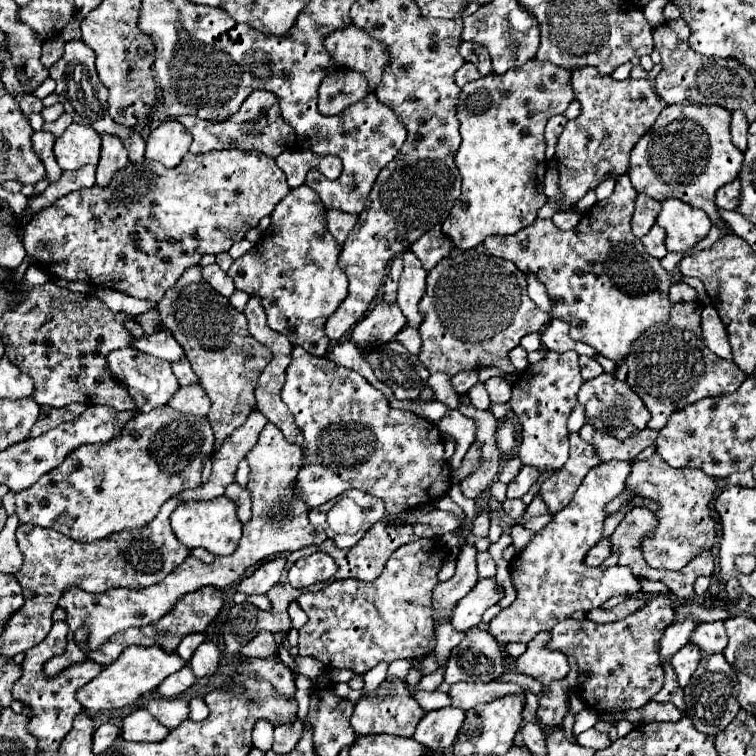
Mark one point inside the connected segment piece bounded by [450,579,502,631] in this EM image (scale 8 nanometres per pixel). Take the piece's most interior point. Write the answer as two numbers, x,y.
468,612

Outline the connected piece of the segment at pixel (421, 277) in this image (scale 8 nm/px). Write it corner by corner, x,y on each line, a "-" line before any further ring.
404,251
402,259
404,259
404,271
400,275
396,301
398,301
404,317
408,319
408,323
418,327
422,323
422,315
418,313
418,301
426,289
426,271
422,269
422,265
420,265
418,257
414,257
414,253

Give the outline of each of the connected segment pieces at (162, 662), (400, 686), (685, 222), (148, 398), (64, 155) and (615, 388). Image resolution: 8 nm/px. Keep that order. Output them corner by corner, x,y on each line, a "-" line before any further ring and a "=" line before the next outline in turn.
158,645
154,647
126,647
120,657
106,665
86,687
78,689
76,699
84,709
106,711
132,705
144,694
157,688
168,675
182,669
186,663
176,653
166,653
=
388,677
386,681
380,683
380,687
374,693
364,693
364,697
354,707
354,715
350,723
356,733
370,733
370,735
390,733
390,735
400,735
400,737
412,737
422,717
424,717
424,711
408,693
406,683
398,677
=
674,197
662,201
656,223
666,229
666,247
672,253
686,253
706,239
710,231
710,219
702,209
694,209
=
126,347
126,349
112,351
108,355
108,369
110,369
112,375
116,375
118,381
126,383
132,399
138,405
138,411
144,411
144,413
152,411
154,407
166,405
170,401
170,397
180,389
178,379
174,377
172,367
170,367
168,361
150,357
146,353
138,353
138,349
134,349
134,347
=
72,123
54,145
56,161
62,169
80,169
82,165
96,165
100,159
100,137
90,125
=
600,375
598,379
584,381
578,391
578,401
586,409
586,415
588,415
586,421
592,417
600,419
606,425
606,429
616,431
614,435
618,439
628,437
634,429
644,429
650,419
650,413
648,413
646,405
642,403
642,399
630,389
630,385
626,385
624,381
618,381
614,375

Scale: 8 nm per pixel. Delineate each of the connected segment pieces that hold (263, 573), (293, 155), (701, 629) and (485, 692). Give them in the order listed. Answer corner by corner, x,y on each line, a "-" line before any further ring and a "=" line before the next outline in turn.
276,557
268,563
262,563
250,577
246,577
238,583
236,591
244,593
244,595
264,595
264,593
268,593
278,583
280,573
284,569
284,563
286,563
284,557
=
296,149
296,151
284,151
276,157
276,163
278,167
286,173
286,179
288,179
288,185
294,189
294,187
300,187
304,183
304,177
306,173
310,171
308,169
308,161
302,161
302,149
=
714,621
714,623
700,623
698,629
694,629
692,643
696,643
704,655
712,655
712,653
722,653
726,643
728,643
728,635
724,629
722,621
=
460,683
460,693
450,693
452,697
452,705
460,707
464,711
470,711
472,707
480,705
480,703
490,703
498,697
504,695
524,695
524,689
518,683
482,683
482,685
474,685
474,683

